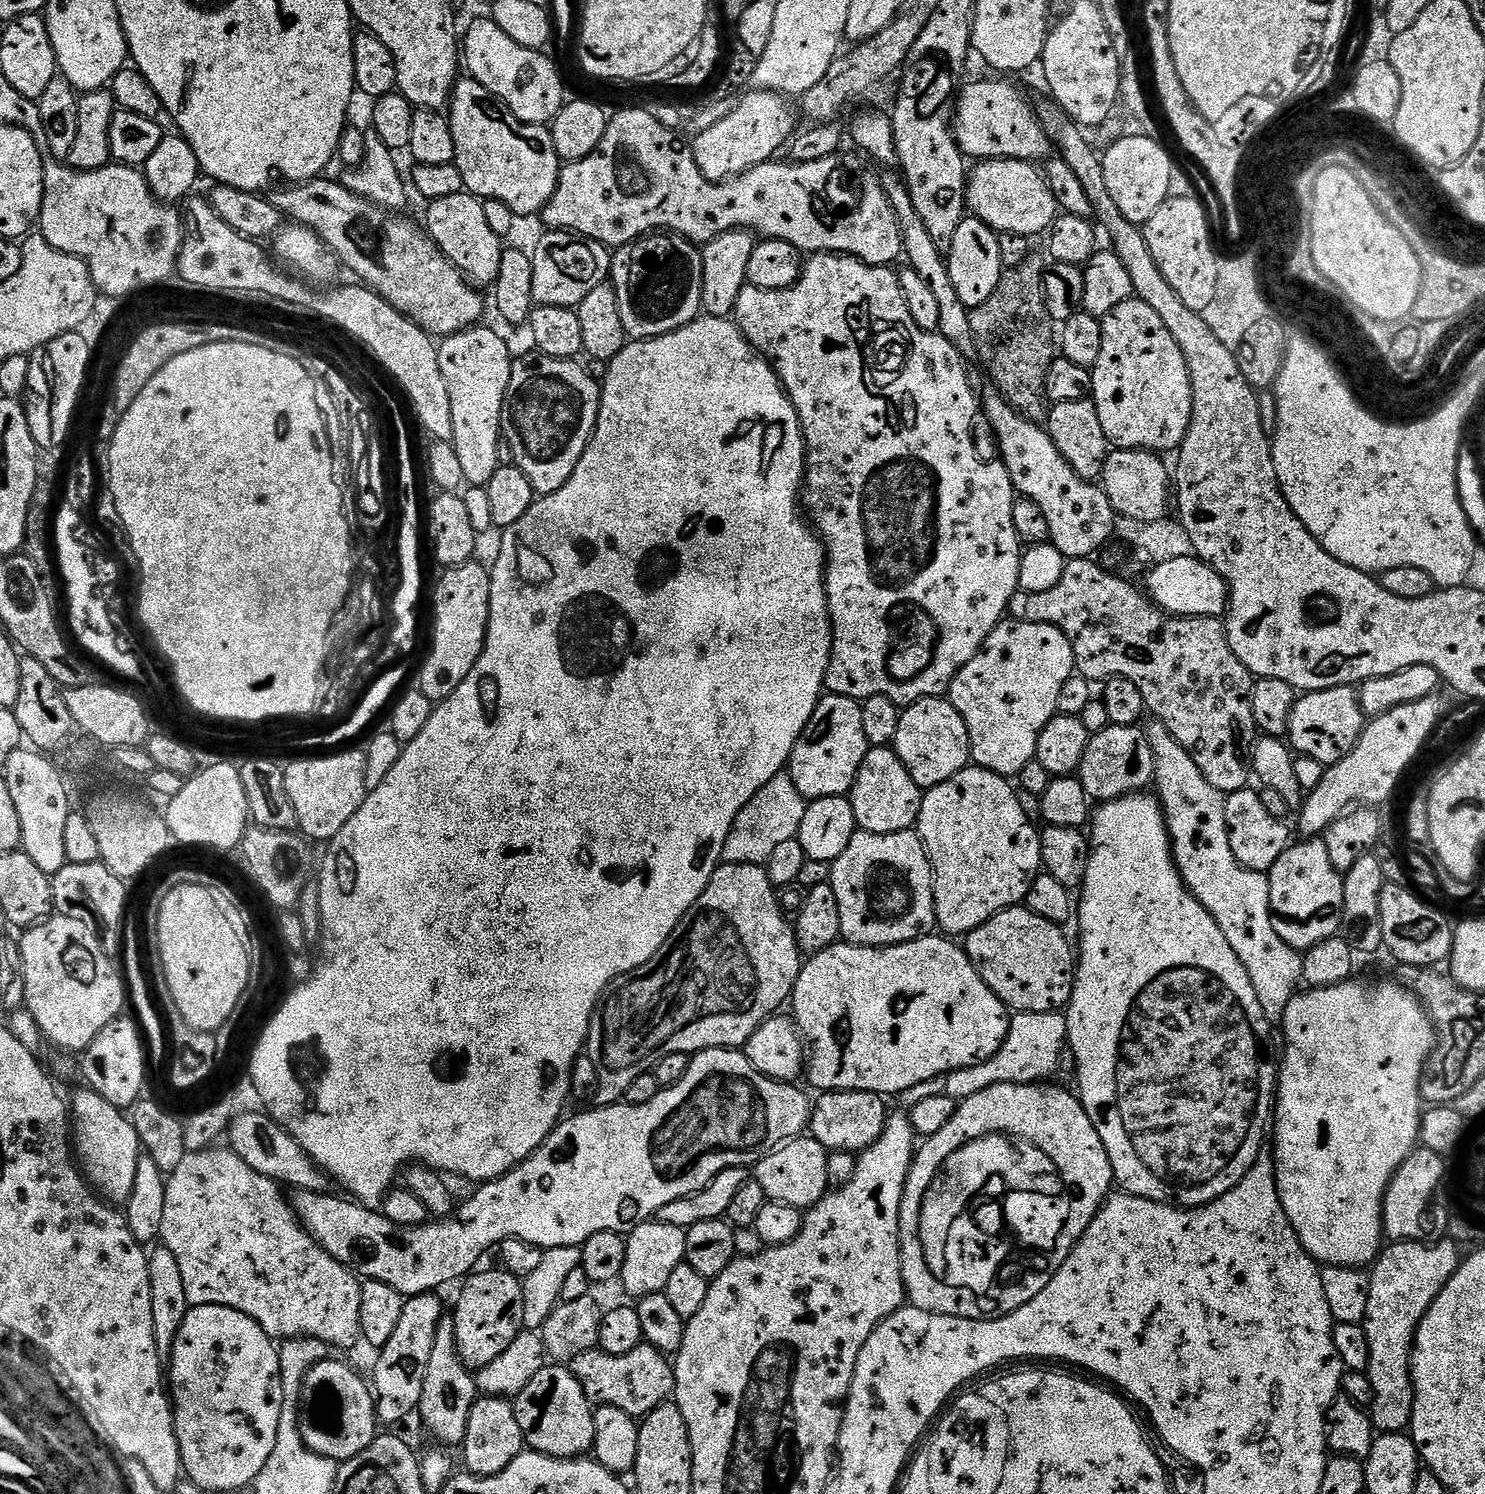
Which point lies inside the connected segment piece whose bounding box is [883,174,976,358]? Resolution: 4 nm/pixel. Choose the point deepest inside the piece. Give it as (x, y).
(932, 265)

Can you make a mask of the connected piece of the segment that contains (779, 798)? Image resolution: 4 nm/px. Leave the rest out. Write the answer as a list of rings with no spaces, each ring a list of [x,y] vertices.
[[[787,771],[779,772],[734,818],[734,826],[726,838],[724,847],[723,863],[726,864],[759,864],[767,865],[770,854],[782,842],[790,842],[797,839],[802,826],[802,818],[806,814],[809,801],[802,794],[798,794],[798,786],[794,786],[791,776]]]

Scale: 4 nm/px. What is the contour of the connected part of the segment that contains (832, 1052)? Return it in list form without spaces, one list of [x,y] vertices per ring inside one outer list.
[[[929,934],[889,948],[867,948],[857,944],[837,942],[826,950],[809,955],[803,961],[790,1001],[791,1019],[806,1045],[806,1080],[808,1076],[809,1082],[820,1092],[873,1092],[891,1098],[899,1092],[908,1092],[919,1084],[928,1084],[935,1076],[940,1078],[947,1073],[984,1063],[992,1055],[996,1055],[1010,1030],[1010,1009],[1007,1004],[1000,1001],[998,994],[994,994],[994,990],[990,990],[990,986],[986,986],[967,951],[956,944],[959,943],[947,935]]]

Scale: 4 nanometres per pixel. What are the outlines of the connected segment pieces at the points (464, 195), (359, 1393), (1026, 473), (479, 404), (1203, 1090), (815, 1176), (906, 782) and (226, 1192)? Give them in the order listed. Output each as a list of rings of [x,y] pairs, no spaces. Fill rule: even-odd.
[[[465,190],[458,194],[450,194],[447,198],[431,201],[427,208],[426,231],[440,247],[440,253],[455,268],[459,268],[471,283],[477,286],[492,286],[498,278],[499,266],[506,248],[502,243],[502,237],[490,230],[484,201]]]
[[[335,1358],[318,1362],[301,1386],[300,1430],[306,1447],[316,1455],[343,1462],[362,1454],[378,1435],[376,1397],[369,1381]]]
[[[996,390],[982,396],[982,416],[992,427],[992,436],[1000,447],[999,459],[1006,466],[1012,484],[1023,499],[1037,503],[1050,526],[1050,543],[1068,560],[1095,557],[1113,538],[1118,517],[1110,498],[1099,483],[1084,480],[1062,458],[1050,438],[1047,427],[1013,408]]]
[[[473,326],[443,337],[436,353],[442,378],[446,378],[446,394],[450,394],[450,418],[454,418],[452,444],[458,454],[465,481],[472,486],[486,486],[500,468],[498,444],[502,439],[502,402],[510,386],[513,356],[505,342],[485,326]]]
[[[1147,791],[1132,792],[1129,796],[1123,796],[1117,800],[1105,800],[1093,811],[1090,817],[1090,866],[1086,866],[1086,878],[1084,884],[1078,889],[1078,920],[1080,916],[1080,944],[1078,940],[1078,959],[1076,962],[1076,985],[1072,988],[1072,997],[1066,1009],[1068,1022],[1067,1047],[1070,1049],[1076,1070],[1076,1080],[1080,1083],[1078,1095],[1083,1104],[1086,1114],[1090,1114],[1090,1122],[1094,1122],[1094,1130],[1098,1130],[1098,1138],[1102,1138],[1102,1146],[1106,1146],[1106,1154],[1110,1158],[1112,1167],[1112,1179],[1117,1185],[1120,1184],[1129,1196],[1141,1196],[1147,1200],[1153,1200],[1159,1204],[1175,1204],[1178,1208],[1201,1208],[1203,1204],[1214,1202],[1222,1198],[1230,1190],[1236,1189],[1243,1184],[1246,1170],[1254,1166],[1256,1160],[1261,1159],[1260,1147],[1264,1144],[1264,1131],[1269,1131],[1270,1121],[1274,1116],[1274,1097],[1276,1095],[1276,1081],[1278,1079],[1278,1064],[1272,1061],[1272,1028],[1273,1025],[1266,1018],[1262,1005],[1258,1002],[1258,994],[1254,994],[1254,982],[1250,982],[1250,974],[1246,974],[1246,966],[1242,966],[1242,958],[1234,954],[1234,946],[1226,942],[1226,934],[1216,925],[1216,919],[1202,906],[1192,893],[1189,892],[1180,872],[1176,868],[1176,861],[1172,858],[1172,838],[1168,834],[1168,822],[1164,814],[1164,808],[1160,805],[1155,795],[1148,796]]]
[[[801,1134],[775,1148],[766,1158],[754,1165],[754,1178],[766,1190],[769,1200],[777,1200],[786,1206],[801,1210],[814,1207],[824,1193],[829,1191],[826,1178],[826,1162],[829,1149],[822,1146],[811,1134]]]
[[[869,747],[866,758],[854,778],[850,799],[859,831],[894,834],[907,832],[915,825],[920,813],[922,790],[914,782],[914,778],[910,778],[910,770],[902,766],[898,754],[891,747]]]
[[[213,1146],[204,1149],[203,1152],[190,1152],[178,1162],[178,1166],[167,1177],[166,1186],[166,1210],[162,1214],[162,1230],[160,1231],[160,1240],[163,1247],[178,1258],[178,1267],[182,1269],[182,1282],[186,1285],[186,1298],[189,1305],[193,1308],[198,1306],[230,1306],[258,1322],[262,1330],[271,1336],[277,1342],[283,1342],[288,1339],[296,1339],[299,1336],[309,1336],[310,1338],[320,1339],[333,1349],[352,1348],[361,1339],[360,1319],[362,1318],[362,1290],[360,1289],[362,1280],[356,1273],[350,1271],[342,1262],[338,1262],[330,1254],[326,1254],[323,1248],[310,1233],[300,1225],[300,1220],[296,1217],[296,1212],[292,1208],[289,1197],[283,1196],[281,1185],[275,1180],[266,1178],[258,1174],[258,1170],[250,1170],[242,1158],[232,1151],[231,1147]]]

